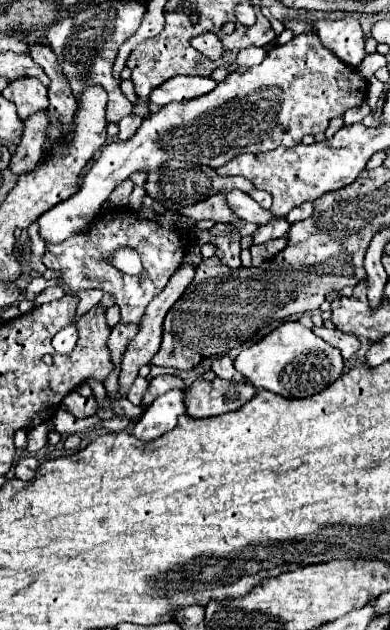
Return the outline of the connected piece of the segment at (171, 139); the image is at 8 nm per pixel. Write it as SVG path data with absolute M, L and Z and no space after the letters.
M297 35L291 43L271 49L261 65L233 71L205 97L161 107L143 121L129 141L105 145L79 191L39 217L39 235L43 241L61 243L87 229L121 181L135 171L155 171L167 159L217 169L243 153L265 153L279 145L295 147L305 135L325 131L329 119L361 105L365 91L367 81L325 49L317 35Z

